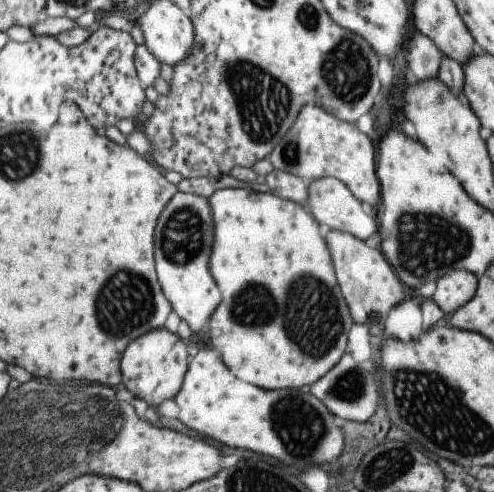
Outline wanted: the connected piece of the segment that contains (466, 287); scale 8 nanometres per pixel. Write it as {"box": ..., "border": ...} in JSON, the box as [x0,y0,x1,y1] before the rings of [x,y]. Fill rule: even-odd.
{"box":[433,271,477,318],"border":[[[449,271],[435,282],[433,302],[437,302],[437,306],[441,306],[440,309],[449,318],[453,310],[457,310],[475,294],[475,286],[477,286],[477,280],[471,272]]]}

